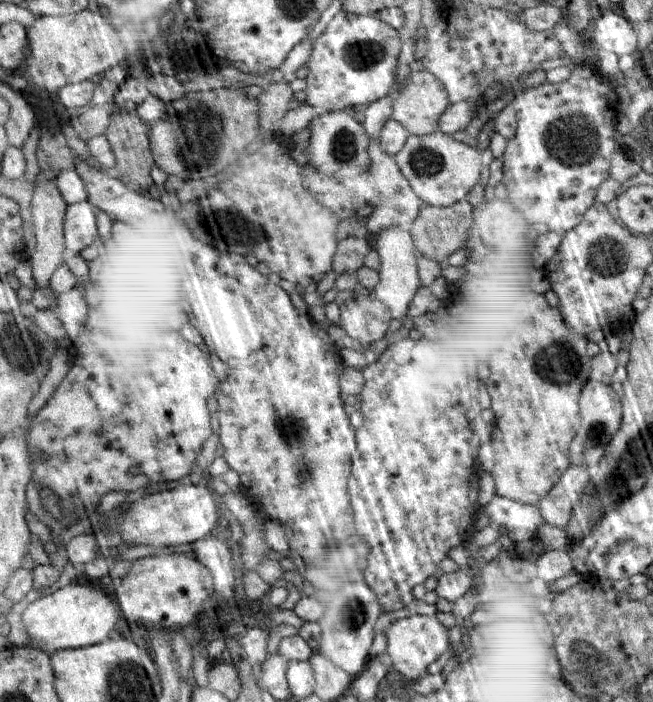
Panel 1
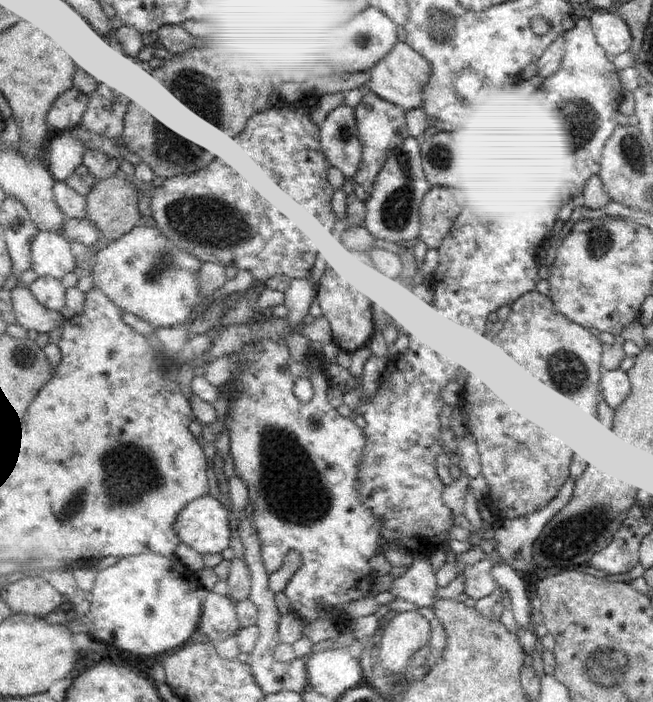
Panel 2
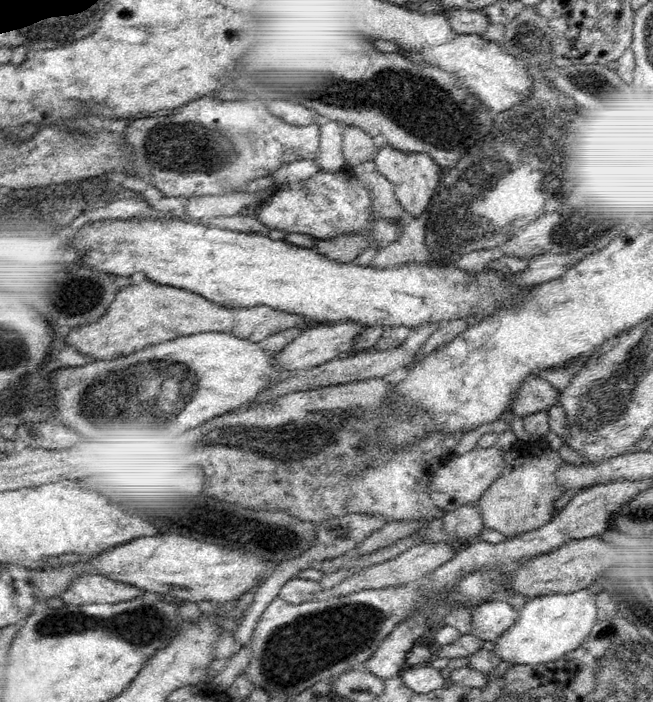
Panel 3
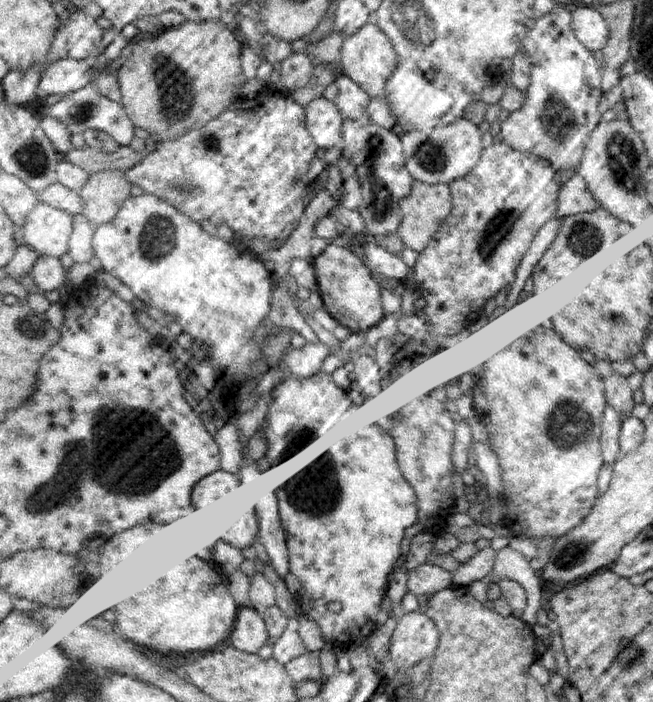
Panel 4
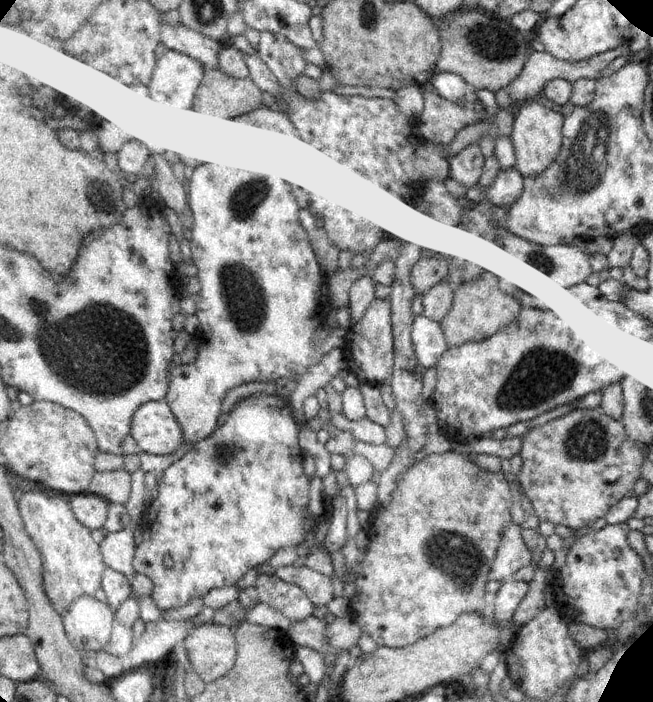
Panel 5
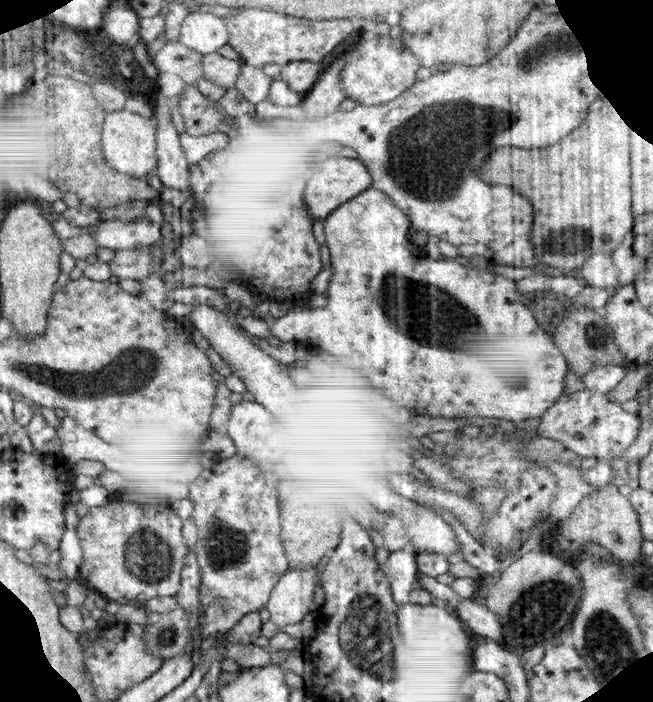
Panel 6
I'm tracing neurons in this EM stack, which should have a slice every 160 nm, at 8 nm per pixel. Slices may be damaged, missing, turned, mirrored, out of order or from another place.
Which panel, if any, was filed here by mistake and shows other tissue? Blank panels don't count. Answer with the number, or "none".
3

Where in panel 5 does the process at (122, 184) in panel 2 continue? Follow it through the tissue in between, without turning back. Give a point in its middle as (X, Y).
(221, 99)

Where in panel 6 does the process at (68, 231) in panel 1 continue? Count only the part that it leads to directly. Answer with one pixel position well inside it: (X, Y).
(634, 331)

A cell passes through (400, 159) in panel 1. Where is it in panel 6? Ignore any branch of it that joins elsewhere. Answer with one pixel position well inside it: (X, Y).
(290, 600)

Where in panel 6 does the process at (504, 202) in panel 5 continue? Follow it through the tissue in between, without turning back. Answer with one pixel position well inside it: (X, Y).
(398, 570)

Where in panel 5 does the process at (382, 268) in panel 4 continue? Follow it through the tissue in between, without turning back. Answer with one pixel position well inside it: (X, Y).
(428, 342)

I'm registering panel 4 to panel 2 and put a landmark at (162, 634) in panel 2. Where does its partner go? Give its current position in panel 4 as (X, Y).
(191, 642)

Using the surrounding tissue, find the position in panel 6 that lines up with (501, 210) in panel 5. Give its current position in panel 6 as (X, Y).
(367, 562)

